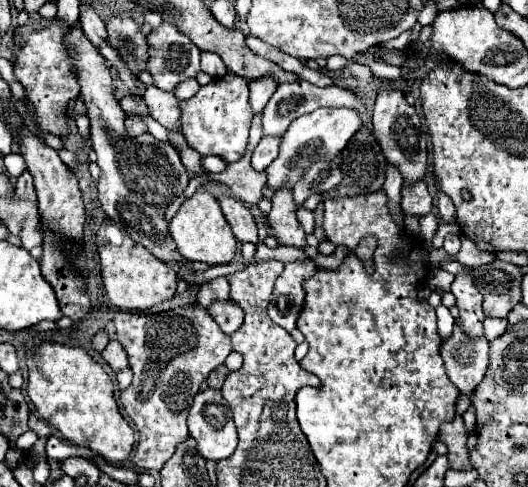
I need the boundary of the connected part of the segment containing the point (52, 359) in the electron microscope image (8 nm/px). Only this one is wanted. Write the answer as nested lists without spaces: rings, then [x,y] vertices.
[[[43,343],[35,355],[27,359],[29,381],[27,395],[31,397],[37,413],[53,425],[67,441],[93,449],[111,465],[123,465],[129,457],[135,433],[119,413],[115,401],[115,387],[105,369],[93,361],[87,351],[59,343]]]

